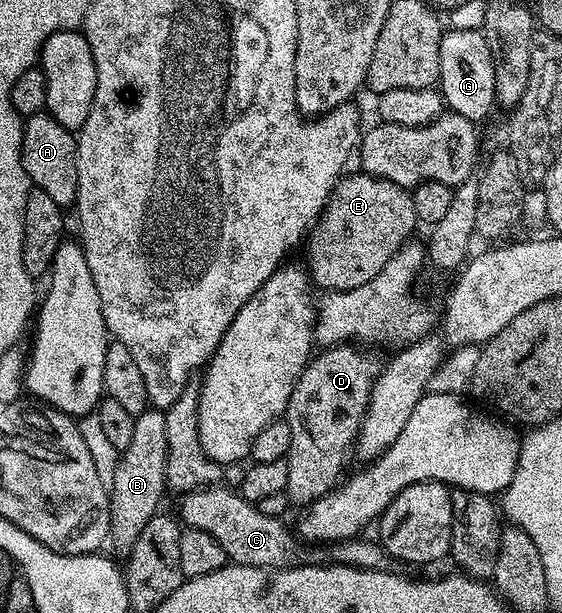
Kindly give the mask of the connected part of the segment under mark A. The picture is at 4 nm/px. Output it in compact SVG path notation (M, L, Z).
M35 113L24 121L24 134L20 148L22 167L26 171L29 182L35 188L46 191L54 203L61 207L72 207L76 203L78 191L78 167L76 166L76 137L73 130L62 127L48 114Z

